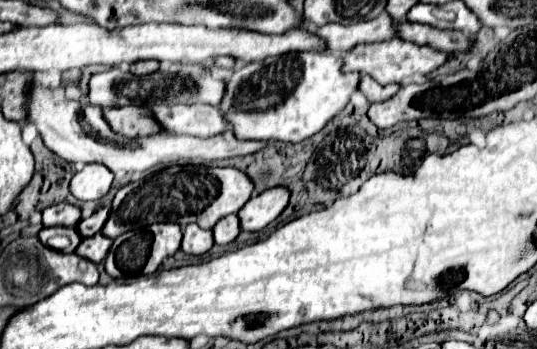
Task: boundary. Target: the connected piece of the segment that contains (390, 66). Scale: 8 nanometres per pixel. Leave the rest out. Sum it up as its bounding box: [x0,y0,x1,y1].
[343,39,447,85]

